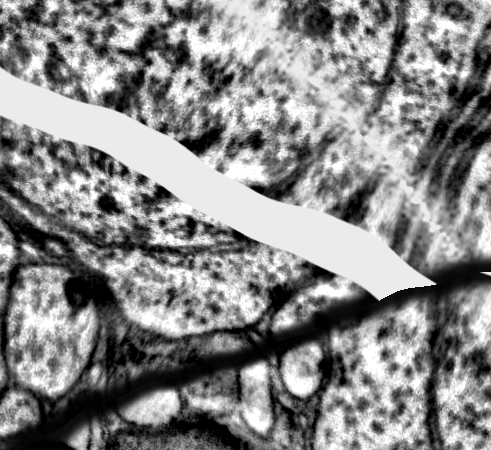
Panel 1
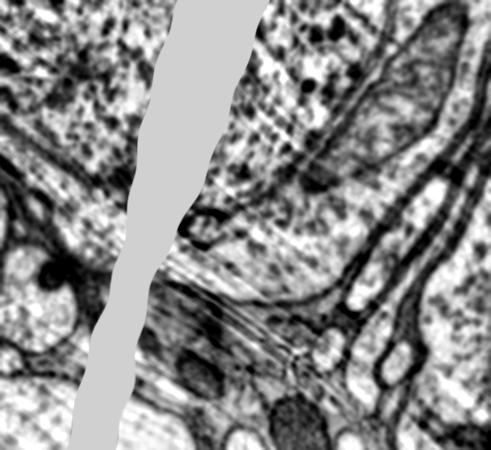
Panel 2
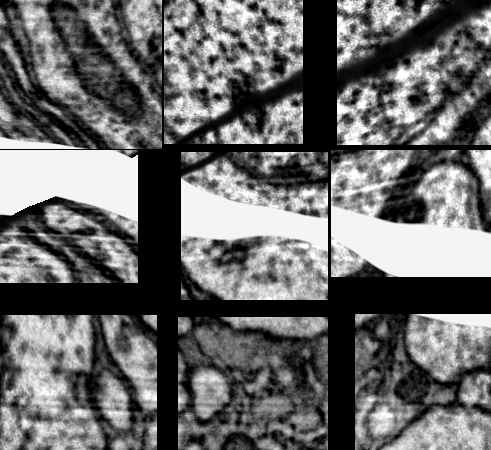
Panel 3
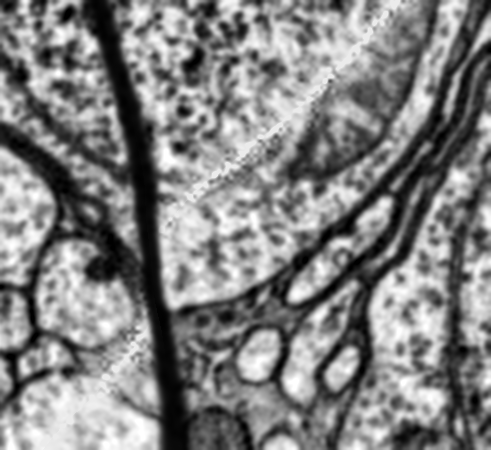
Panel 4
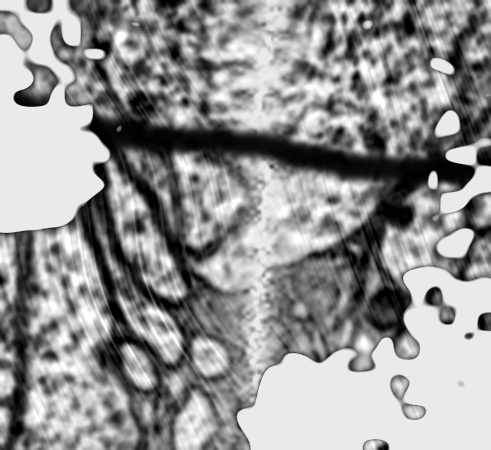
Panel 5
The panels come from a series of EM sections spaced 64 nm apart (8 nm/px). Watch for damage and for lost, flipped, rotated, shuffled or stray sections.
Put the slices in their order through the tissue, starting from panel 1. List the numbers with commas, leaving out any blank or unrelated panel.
1, 5, 3, 4, 2

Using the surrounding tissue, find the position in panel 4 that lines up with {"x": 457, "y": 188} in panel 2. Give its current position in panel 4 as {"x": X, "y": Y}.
{"x": 405, "y": 208}

